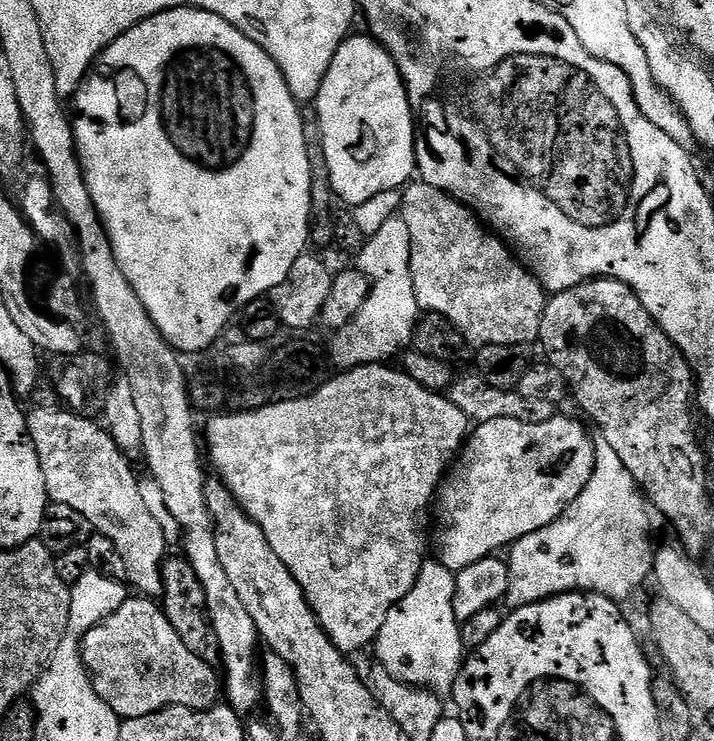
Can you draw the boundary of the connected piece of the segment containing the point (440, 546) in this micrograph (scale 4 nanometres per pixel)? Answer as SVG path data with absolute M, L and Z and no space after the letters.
M554 414L546 422L538 422L537 424L527 424L514 418L494 418L494 422L476 424L471 429L458 459L449 467L444 479L440 482L440 487L436 490L434 523L430 528L431 543L432 540L436 543L434 559L455 574L466 566L474 566L474 562L484 560L487 556L499 553L499 548L501 550L507 549L514 541L526 538L526 534L534 534L534 530L542 530L542 526L550 526L550 522L557 520L572 505L574 498L578 498L578 494L582 494L586 482L590 482L590 474L596 465L596 449L597 445L595 443L592 444L587 430L578 421L571 420L568 416L560 416L560 414Z

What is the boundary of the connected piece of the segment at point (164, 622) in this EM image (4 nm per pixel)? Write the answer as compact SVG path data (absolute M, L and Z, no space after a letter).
M129 598L125 604L118 606L114 614L85 634L80 641L80 657L84 659L84 668L88 671L98 698L102 698L102 702L106 702L106 706L110 706L110 710L114 710L121 721L142 718L174 706L201 712L216 708L216 699L222 696L222 680L217 669L186 650L182 638L174 634L174 626L170 626L163 607L152 598Z

